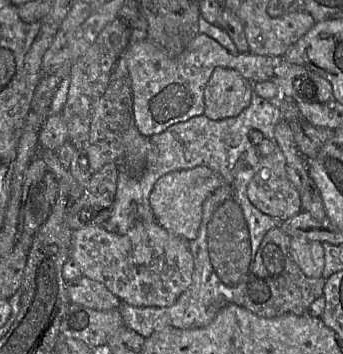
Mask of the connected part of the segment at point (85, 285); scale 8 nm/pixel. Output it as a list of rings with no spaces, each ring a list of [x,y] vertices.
[[[87,277],[67,282],[67,291],[71,303],[94,310],[108,311],[118,309],[121,301],[102,283]]]

